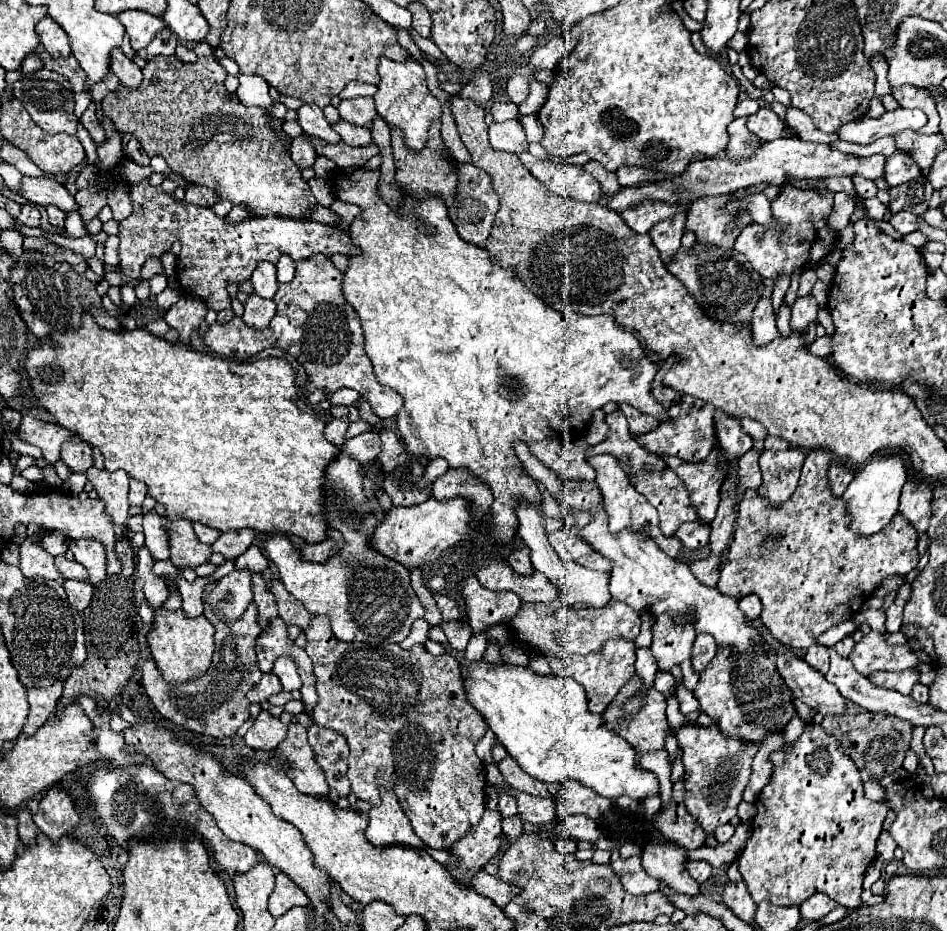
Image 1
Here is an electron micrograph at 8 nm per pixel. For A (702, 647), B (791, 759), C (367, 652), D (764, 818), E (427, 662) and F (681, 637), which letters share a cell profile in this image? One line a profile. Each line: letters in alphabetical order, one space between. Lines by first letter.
A
B D
C E
F

